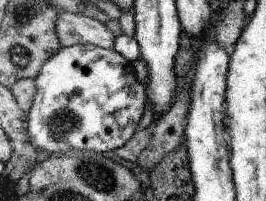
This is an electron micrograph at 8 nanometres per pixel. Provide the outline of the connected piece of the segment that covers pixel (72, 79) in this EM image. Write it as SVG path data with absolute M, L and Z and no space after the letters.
M95 44L60 47L42 65L34 82L36 92L26 113L27 136L42 157L79 151L113 155L134 136L147 102L146 86L138 80L134 63L113 48L105 49Z

